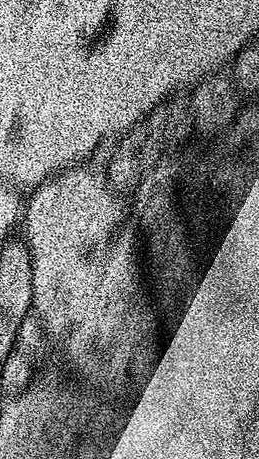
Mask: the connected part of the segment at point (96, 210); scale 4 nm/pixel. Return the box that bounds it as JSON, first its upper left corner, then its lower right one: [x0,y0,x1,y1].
[22,169,158,391]

